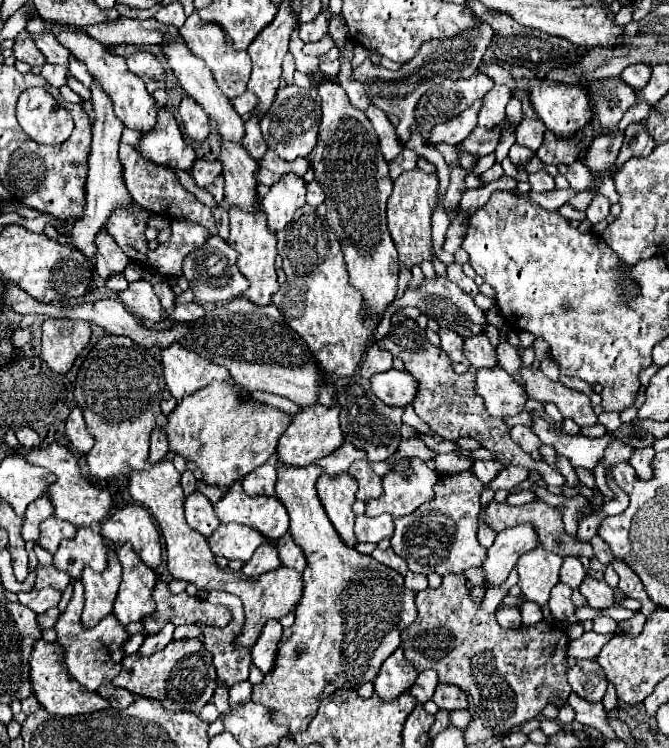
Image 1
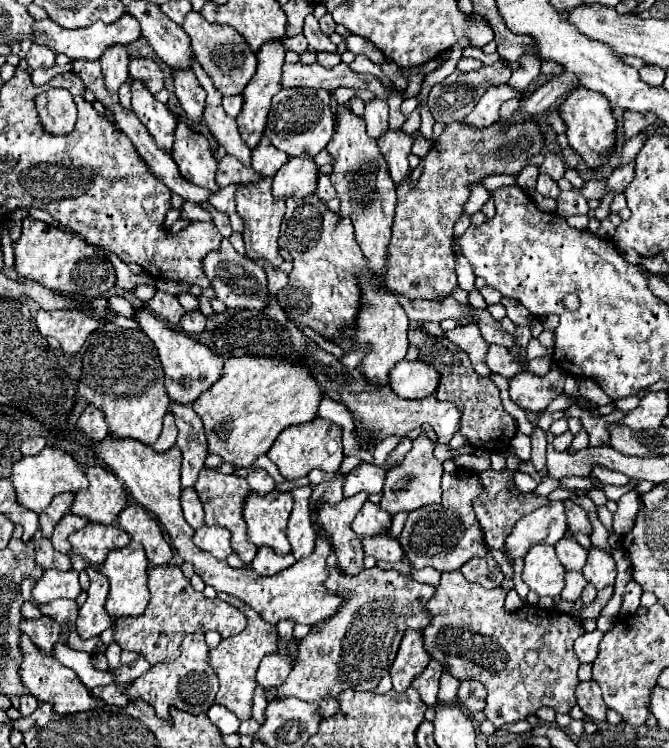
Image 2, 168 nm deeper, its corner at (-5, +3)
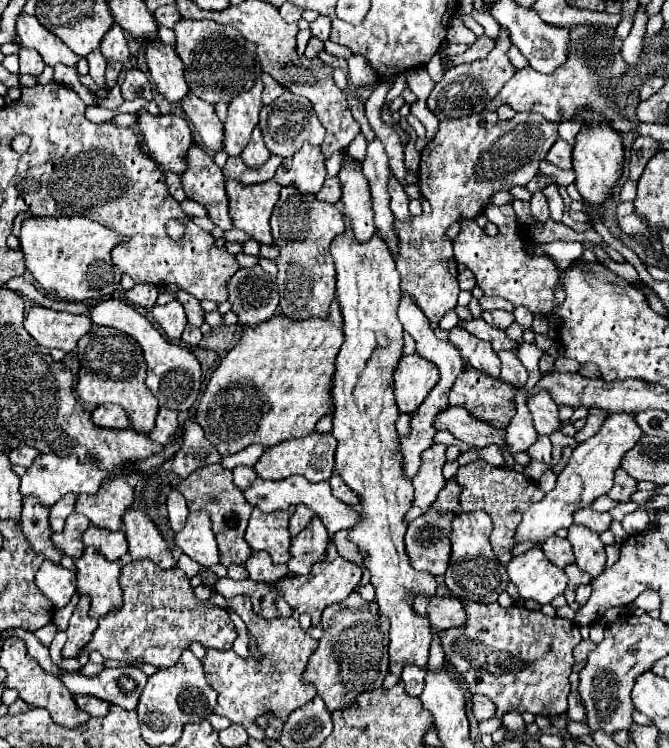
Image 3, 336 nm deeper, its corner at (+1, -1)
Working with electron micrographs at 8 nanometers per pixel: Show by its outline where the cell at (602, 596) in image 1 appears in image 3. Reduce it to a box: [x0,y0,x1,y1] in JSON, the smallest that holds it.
[568,524,606,580]

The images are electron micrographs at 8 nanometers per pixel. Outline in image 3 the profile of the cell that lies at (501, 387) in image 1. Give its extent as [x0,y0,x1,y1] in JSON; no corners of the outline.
[526,392,562,436]

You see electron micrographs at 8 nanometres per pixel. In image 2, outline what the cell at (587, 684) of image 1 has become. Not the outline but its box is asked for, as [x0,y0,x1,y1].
[576,680,606,722]

